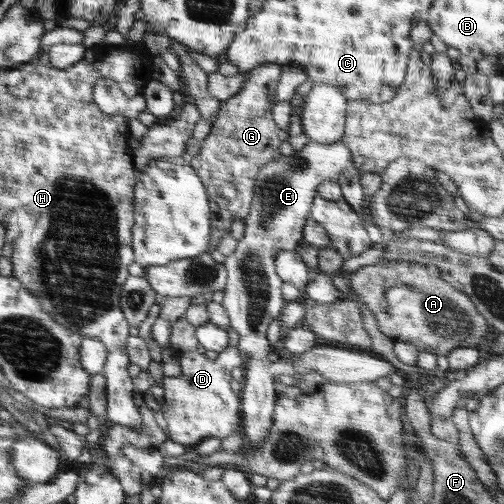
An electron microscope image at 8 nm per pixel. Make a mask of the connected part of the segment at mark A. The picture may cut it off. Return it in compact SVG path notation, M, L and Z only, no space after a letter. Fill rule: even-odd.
M402 260L394 264L376 262L347 277L352 294L374 313L380 332L393 341L409 342L419 351L432 351L438 356L458 347L479 348L491 334L470 298L424 264Z

